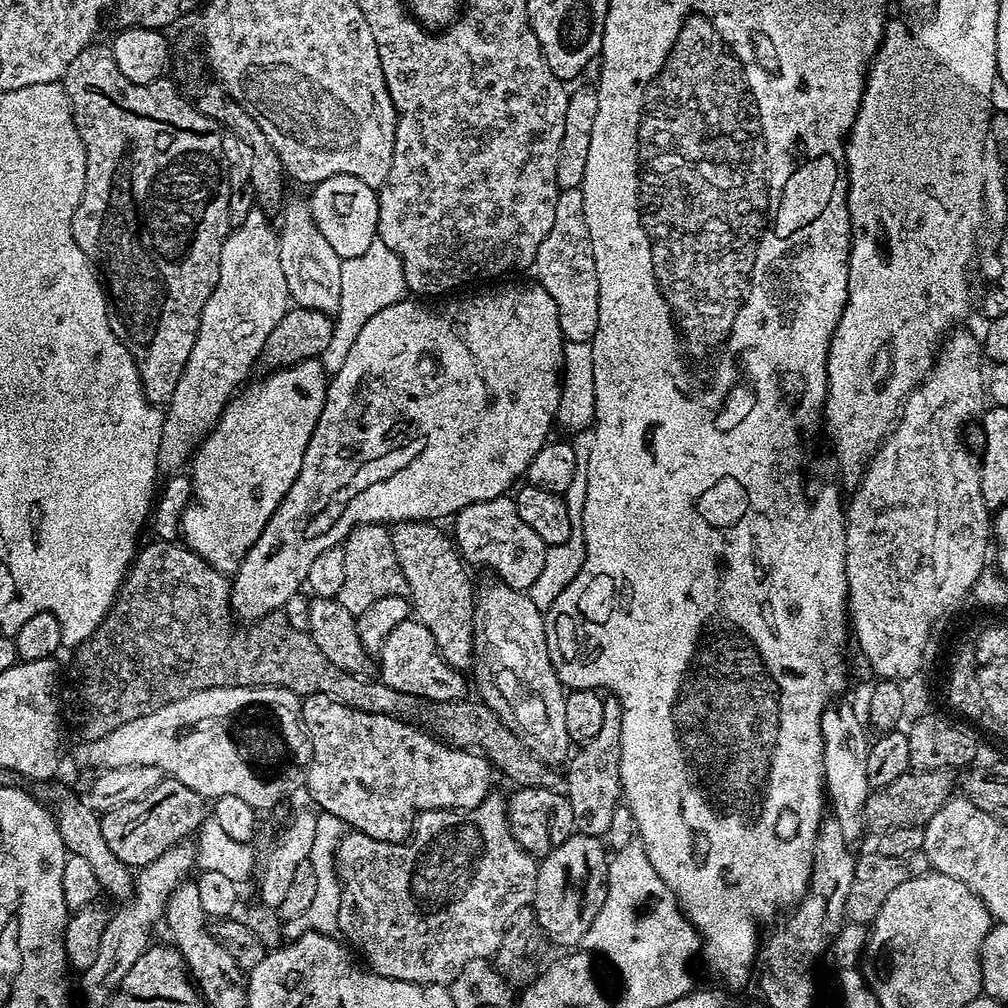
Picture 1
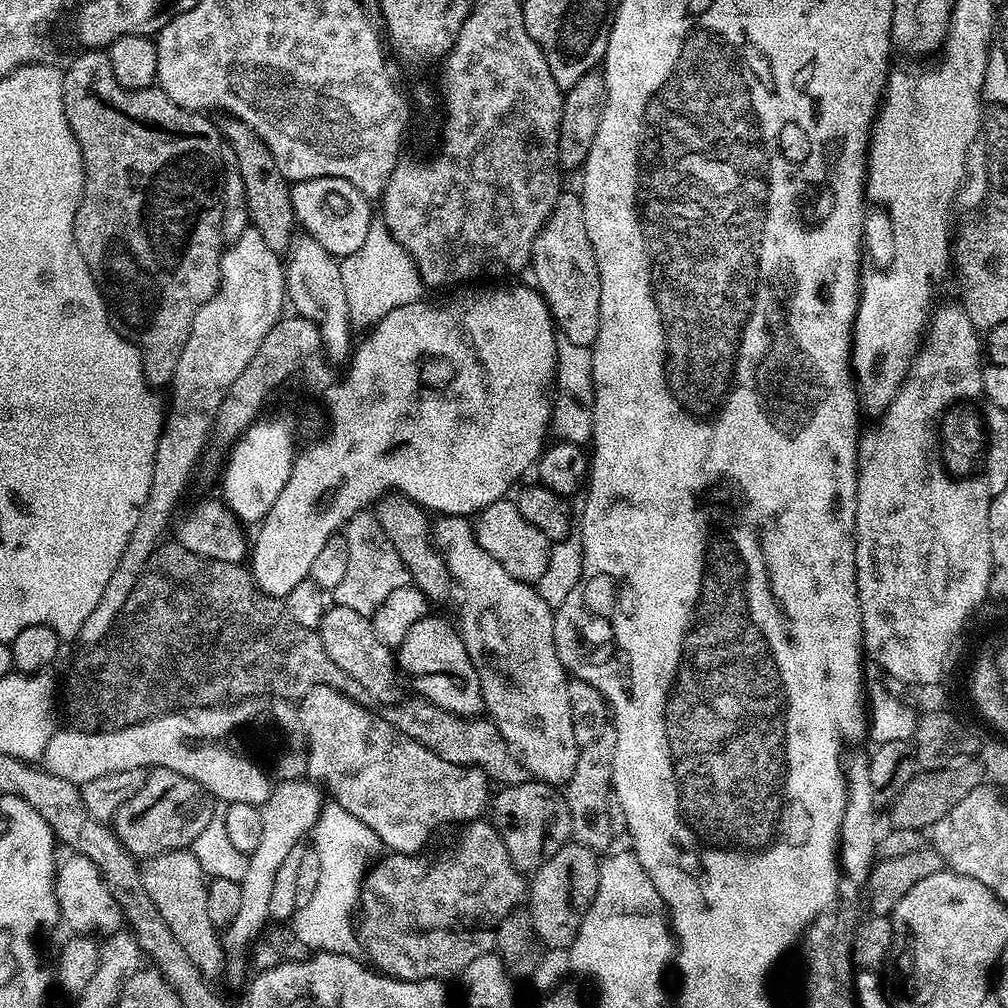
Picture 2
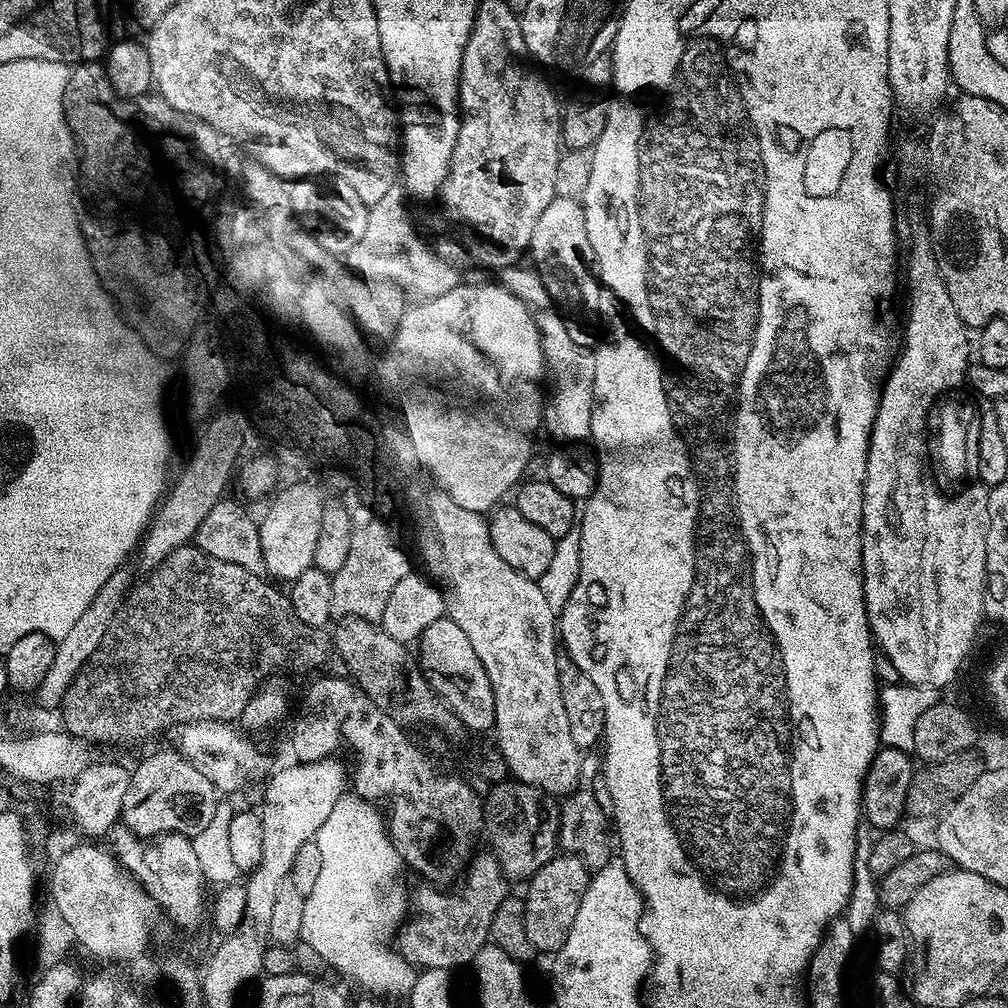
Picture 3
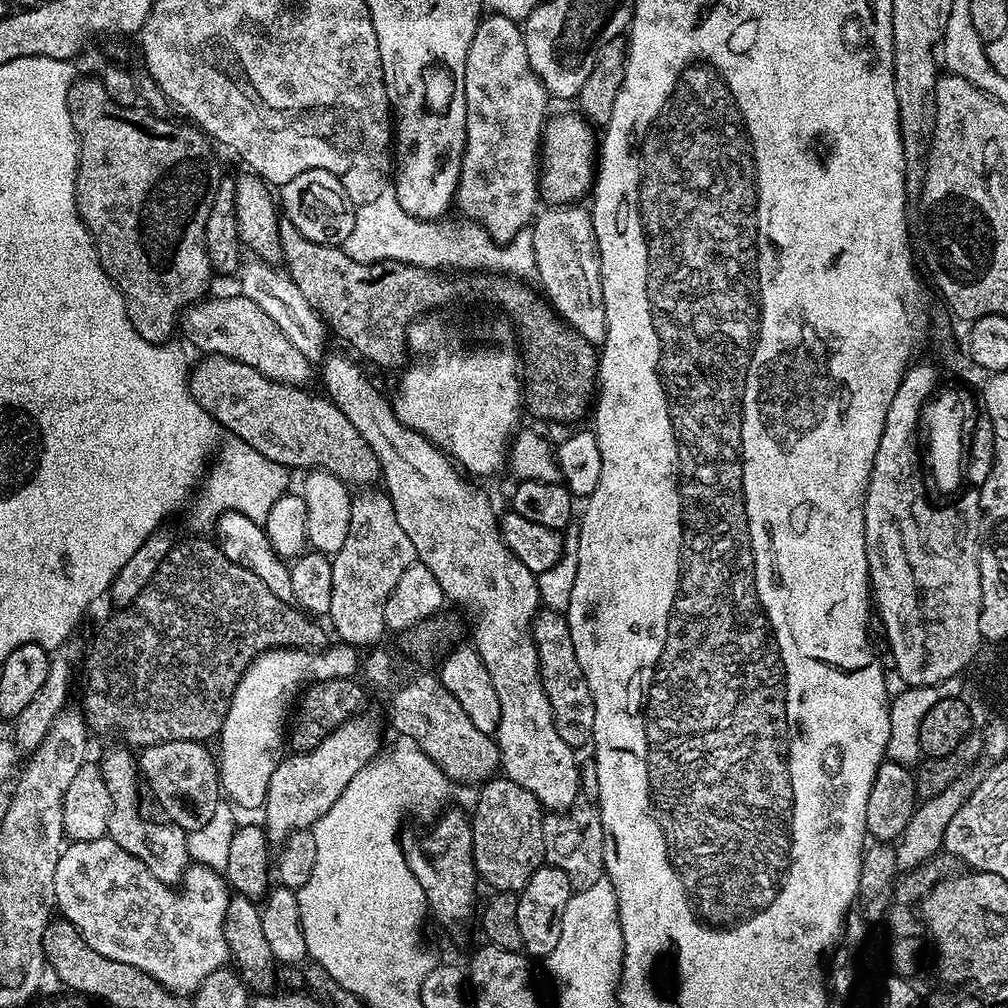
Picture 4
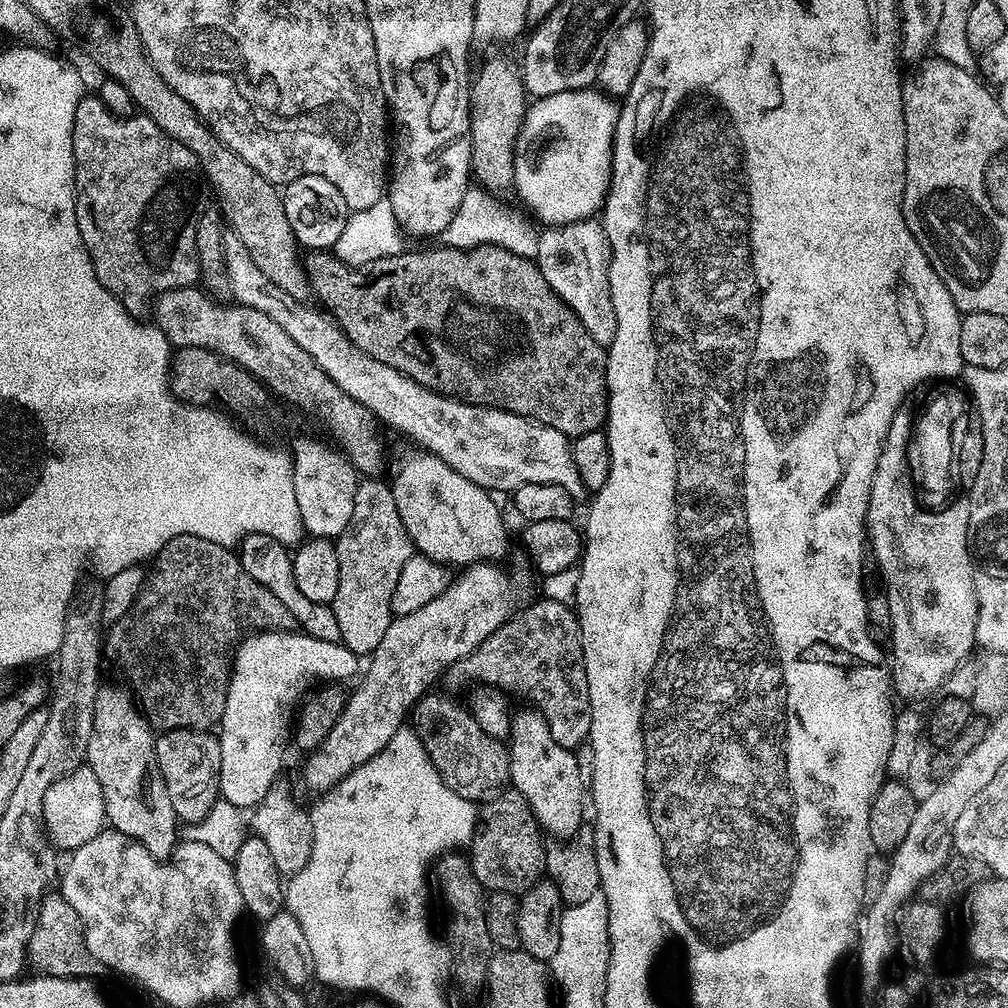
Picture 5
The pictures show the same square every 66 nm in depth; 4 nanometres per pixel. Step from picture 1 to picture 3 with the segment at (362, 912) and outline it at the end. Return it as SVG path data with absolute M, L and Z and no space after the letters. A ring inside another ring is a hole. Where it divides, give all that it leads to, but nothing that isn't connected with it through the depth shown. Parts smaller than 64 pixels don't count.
M491 854L473 855L462 879L447 890L440 886L424 887L428 888L420 888L411 893L410 911L398 929L400 955L417 970L455 970L463 964L464 967L471 965L478 950L489 943L494 910L498 910L500 903L510 894L510 881L498 866L496 857Z

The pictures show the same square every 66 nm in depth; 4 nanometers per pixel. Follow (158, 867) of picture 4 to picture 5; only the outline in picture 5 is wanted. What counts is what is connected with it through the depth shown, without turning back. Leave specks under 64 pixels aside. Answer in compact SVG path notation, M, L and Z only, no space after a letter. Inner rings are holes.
M101 687L96 695L92 737L88 747L87 764L94 770L106 802L106 820L113 829L140 843L156 861L167 861L178 847L178 817L170 802L166 782L156 761L156 742L153 729L144 719L139 707L127 694L120 694L114 688Z

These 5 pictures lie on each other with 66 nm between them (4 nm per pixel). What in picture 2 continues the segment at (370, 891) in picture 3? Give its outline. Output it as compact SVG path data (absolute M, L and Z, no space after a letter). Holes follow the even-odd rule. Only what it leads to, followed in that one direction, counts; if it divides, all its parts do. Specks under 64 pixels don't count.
M328 802L321 807L310 840L313 840L311 843L318 854L321 874L310 904L298 908L294 917L295 934L311 950L355 953L358 936L354 931L353 916L360 899L360 884L370 861L377 855L375 852L381 851L380 839L370 826L366 826L366 822L358 822L350 810L342 810L342 806Z

